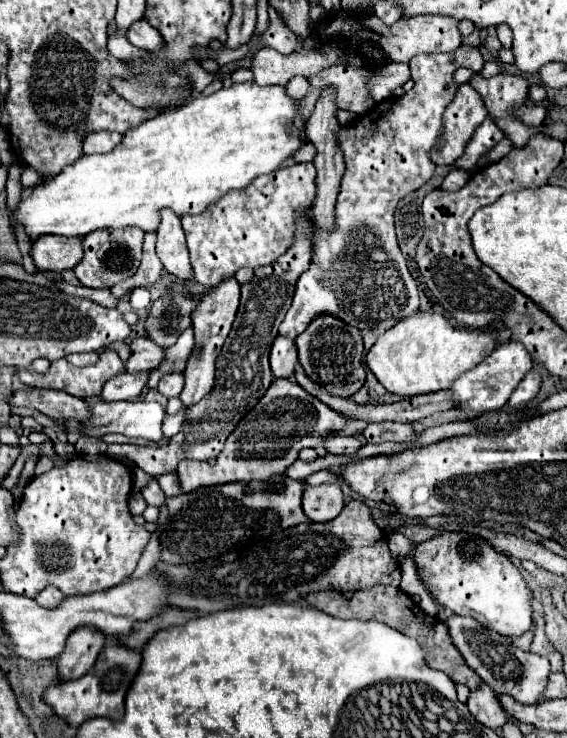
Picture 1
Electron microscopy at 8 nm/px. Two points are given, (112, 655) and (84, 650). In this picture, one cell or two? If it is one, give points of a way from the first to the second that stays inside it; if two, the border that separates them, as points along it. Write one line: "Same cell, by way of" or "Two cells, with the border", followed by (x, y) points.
Two cells, with the border (58, 681), (77, 680), (77, 678), (87, 674), (93, 667), (93, 664), (95, 664), (101, 650), (108, 643)

